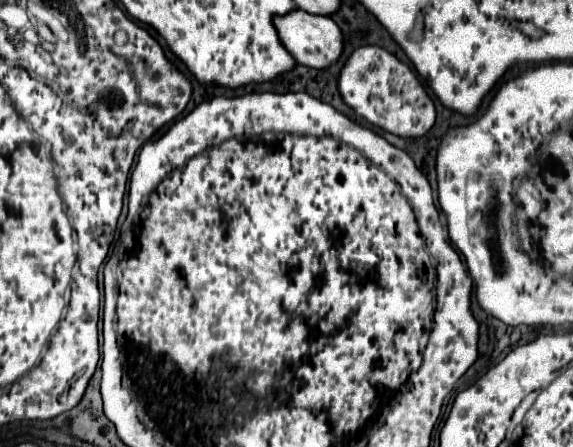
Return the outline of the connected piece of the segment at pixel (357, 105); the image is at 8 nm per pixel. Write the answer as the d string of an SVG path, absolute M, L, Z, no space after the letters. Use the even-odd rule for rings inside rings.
M364 45L352 51L340 69L338 91L344 103L360 117L398 137L422 137L430 131L436 119L434 103L424 91L422 83L416 79L414 71L376 45Z

